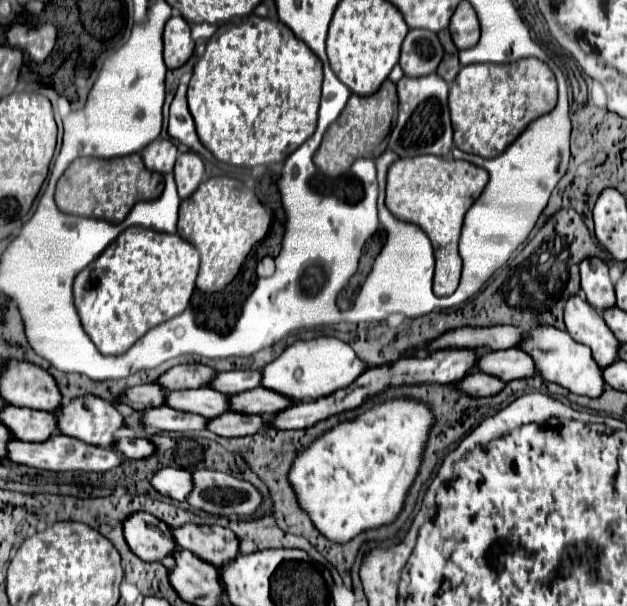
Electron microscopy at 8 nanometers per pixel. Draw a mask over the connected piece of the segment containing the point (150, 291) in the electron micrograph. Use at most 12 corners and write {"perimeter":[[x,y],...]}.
{"perimeter":[[131,226],[73,284],[101,354],[179,316],[199,252]]}

